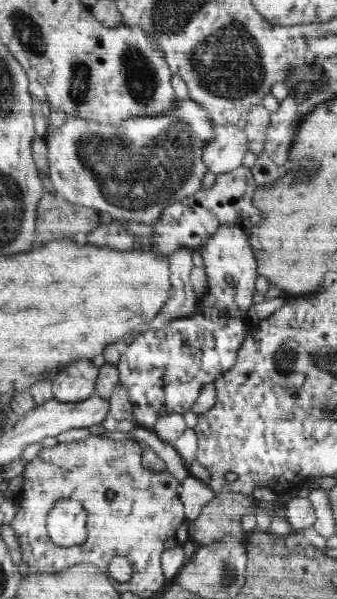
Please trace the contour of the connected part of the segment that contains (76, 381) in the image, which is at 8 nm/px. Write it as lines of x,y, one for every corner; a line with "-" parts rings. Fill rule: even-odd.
77,359
65,365
52,380
55,399
61,402
81,402
94,393
99,367
89,359

